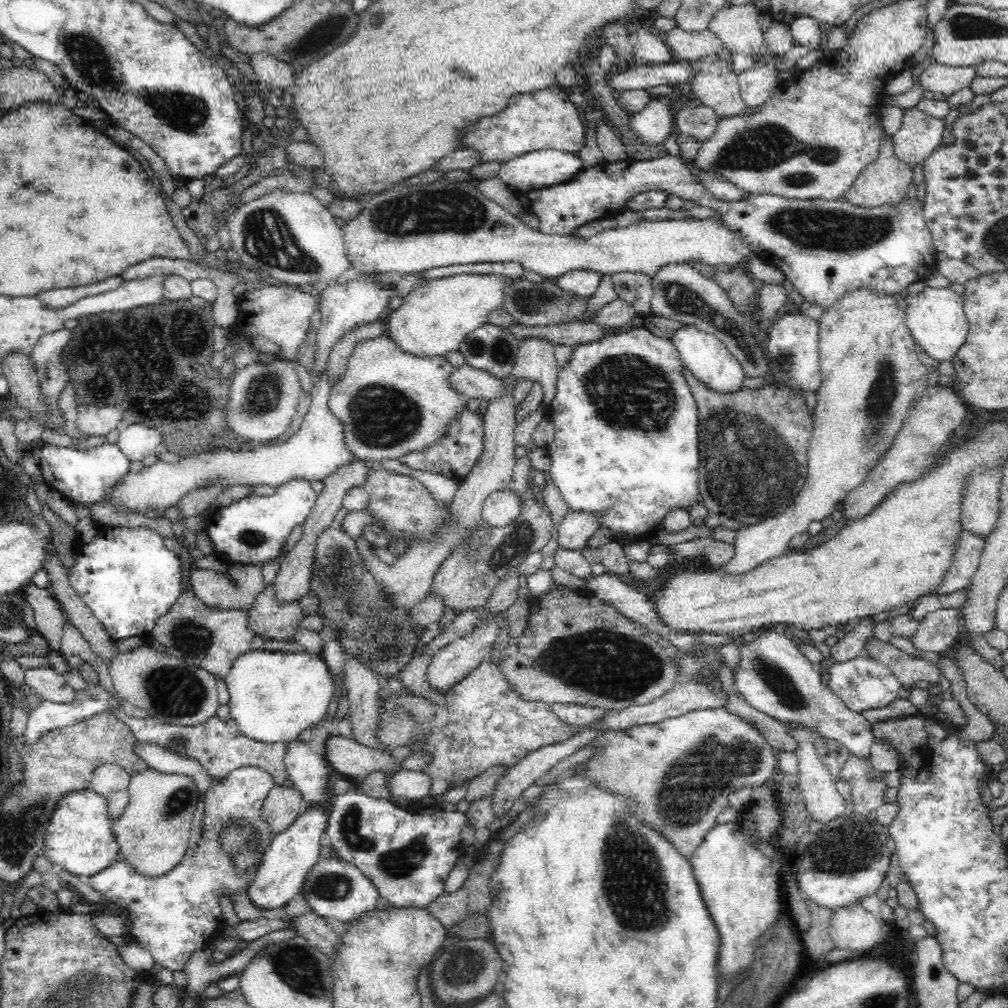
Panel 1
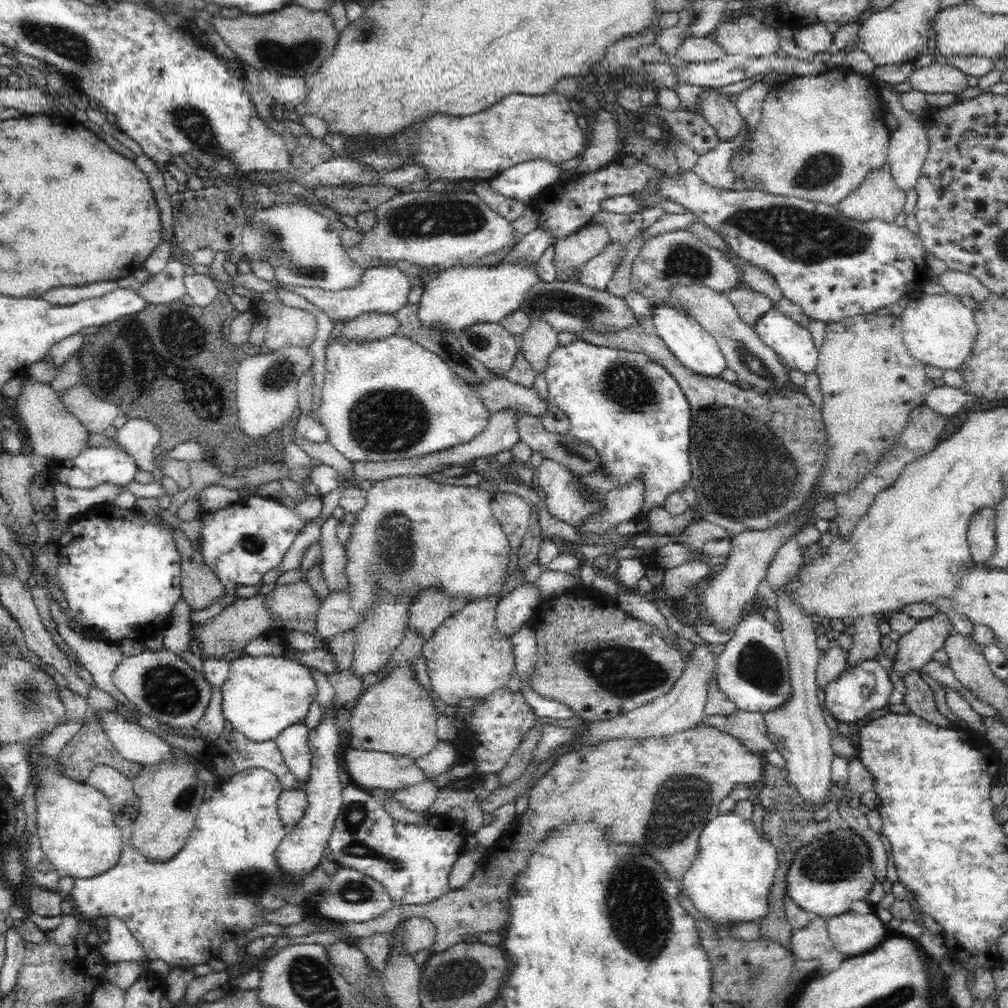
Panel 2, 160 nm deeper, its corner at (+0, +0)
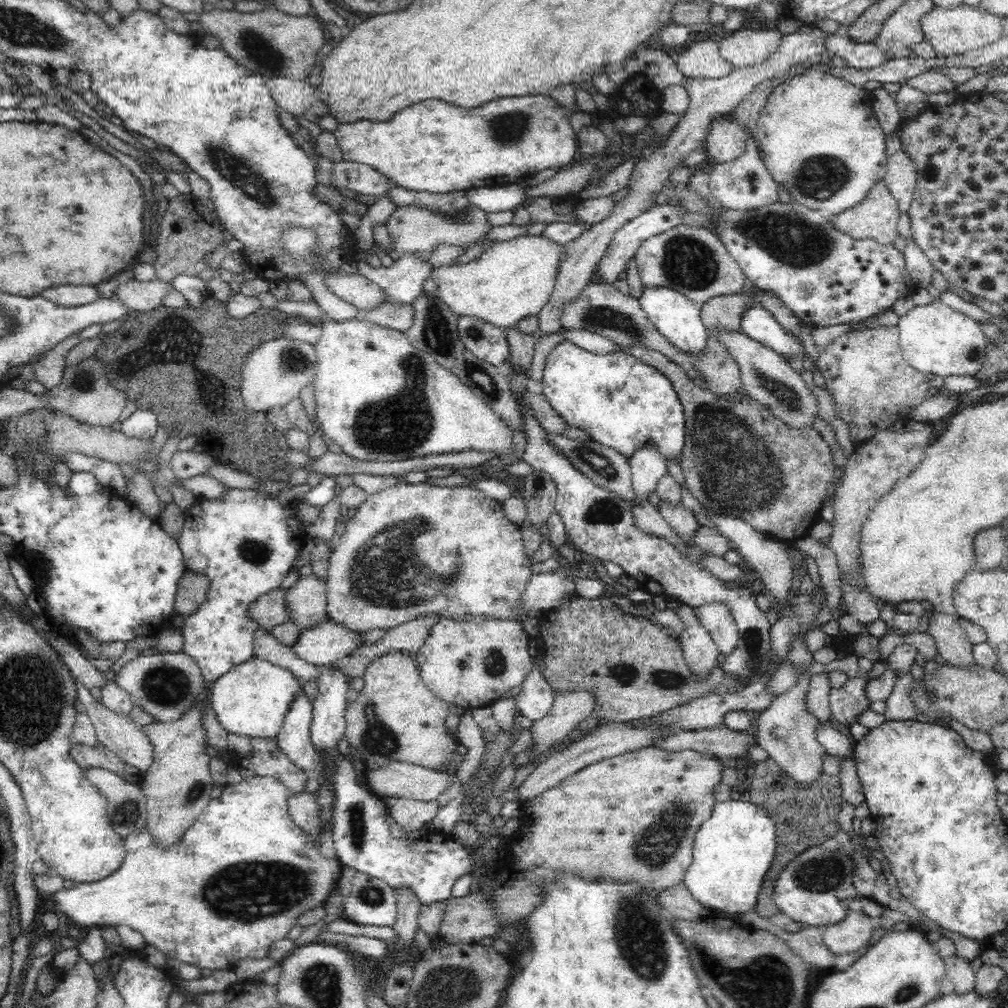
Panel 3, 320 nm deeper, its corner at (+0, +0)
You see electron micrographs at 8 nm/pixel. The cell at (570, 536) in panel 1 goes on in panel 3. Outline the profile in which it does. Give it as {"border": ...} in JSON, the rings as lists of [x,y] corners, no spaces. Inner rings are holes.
{"border":[[[650,442],[630,454],[629,465],[633,490],[637,500],[647,500],[656,482],[667,472],[667,458]]]}

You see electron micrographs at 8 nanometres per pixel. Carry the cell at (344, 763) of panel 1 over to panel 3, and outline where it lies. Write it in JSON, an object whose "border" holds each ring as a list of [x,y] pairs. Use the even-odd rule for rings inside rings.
{"border":[[[391,762],[388,768],[368,772],[368,784],[376,796],[430,802],[449,789],[451,776],[446,771],[433,771],[414,763]]]}

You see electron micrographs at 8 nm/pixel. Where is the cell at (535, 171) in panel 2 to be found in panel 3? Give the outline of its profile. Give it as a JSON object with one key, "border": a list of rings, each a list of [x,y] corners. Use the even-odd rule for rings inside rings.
{"border":[[[524,180],[515,183],[500,184],[498,187],[472,188],[465,192],[466,201],[471,207],[486,213],[498,211],[514,211],[526,203]]]}

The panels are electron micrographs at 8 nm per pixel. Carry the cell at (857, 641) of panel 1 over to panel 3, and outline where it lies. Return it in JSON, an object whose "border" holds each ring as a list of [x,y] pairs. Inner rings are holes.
{"border":[[[818,674],[809,680],[808,689],[806,689],[806,707],[808,712],[814,715],[820,723],[837,721],[832,714],[829,705],[829,696],[831,693],[830,682],[827,674]]]}

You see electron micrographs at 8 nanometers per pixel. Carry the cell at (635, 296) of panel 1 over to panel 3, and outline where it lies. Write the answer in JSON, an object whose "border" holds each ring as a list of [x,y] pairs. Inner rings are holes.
{"border":[[[682,224],[651,236],[642,242],[634,257],[643,286],[650,289],[666,286],[681,292],[696,305],[715,296],[743,292],[744,273],[712,229],[706,226]]]}

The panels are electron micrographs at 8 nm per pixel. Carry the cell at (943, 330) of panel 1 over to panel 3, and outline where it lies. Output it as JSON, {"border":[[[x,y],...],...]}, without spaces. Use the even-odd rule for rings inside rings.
{"border":[[[939,300],[915,306],[898,318],[897,327],[902,356],[920,373],[942,378],[975,376],[985,362],[987,341],[980,324]]]}

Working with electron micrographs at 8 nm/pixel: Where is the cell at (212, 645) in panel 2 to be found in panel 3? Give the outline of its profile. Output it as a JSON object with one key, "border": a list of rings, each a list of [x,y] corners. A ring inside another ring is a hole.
{"border":[[[280,588],[260,596],[250,606],[248,617],[264,629],[291,621],[288,615],[288,589]]]}

